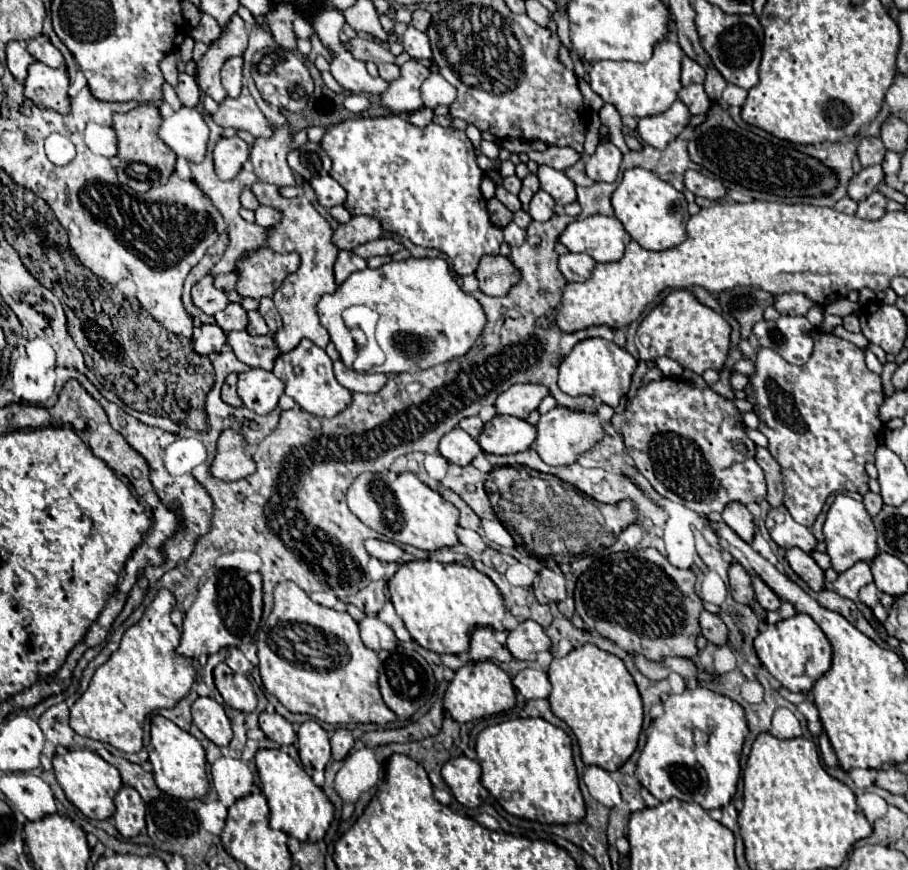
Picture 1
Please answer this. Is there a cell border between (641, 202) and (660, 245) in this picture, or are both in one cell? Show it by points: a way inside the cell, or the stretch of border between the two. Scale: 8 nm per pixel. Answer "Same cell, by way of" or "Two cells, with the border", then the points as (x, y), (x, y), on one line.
Same cell, by way of (652, 226)

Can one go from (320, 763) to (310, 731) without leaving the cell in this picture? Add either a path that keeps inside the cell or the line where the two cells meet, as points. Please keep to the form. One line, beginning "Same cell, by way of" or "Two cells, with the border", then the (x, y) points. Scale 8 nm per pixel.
Same cell, by way of (315, 746)

